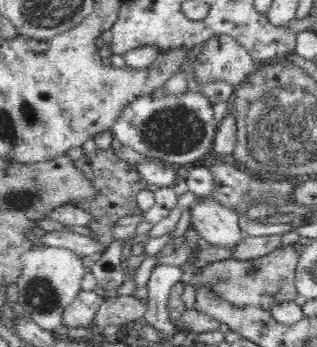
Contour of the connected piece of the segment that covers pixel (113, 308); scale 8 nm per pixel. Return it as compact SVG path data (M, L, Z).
M117 296L104 298L92 326L103 330L106 326L120 327L126 323L145 318L149 312L149 298L139 299L136 296Z

